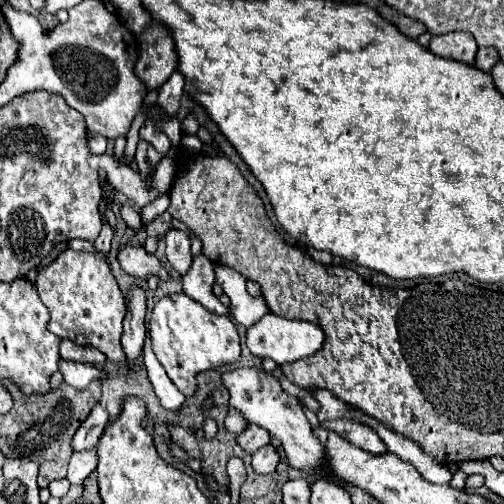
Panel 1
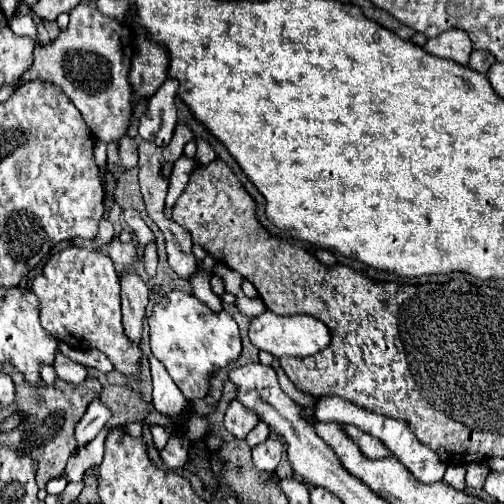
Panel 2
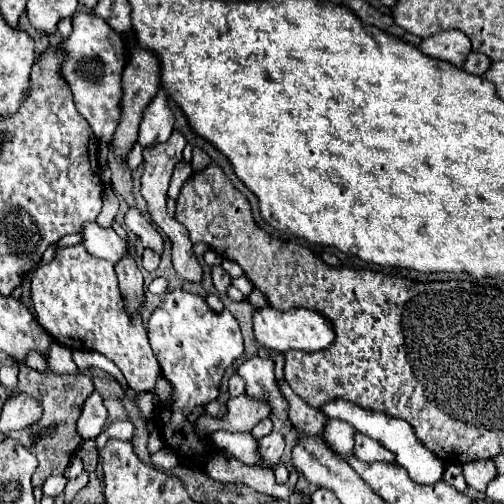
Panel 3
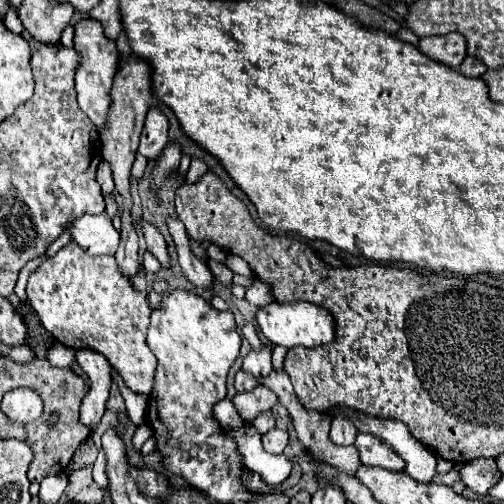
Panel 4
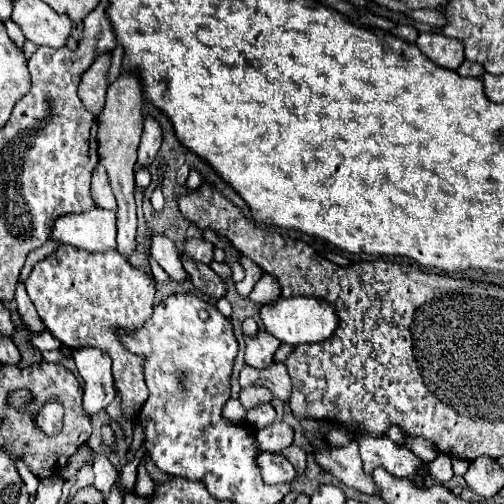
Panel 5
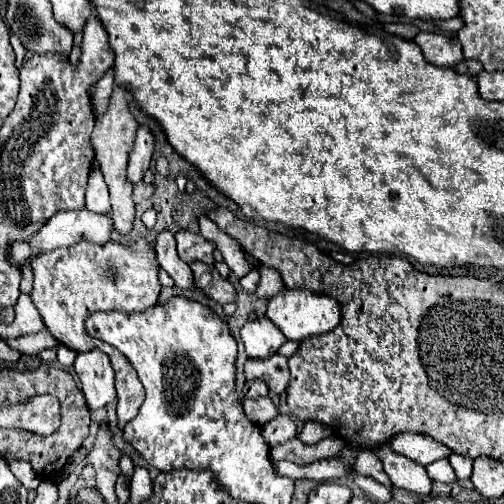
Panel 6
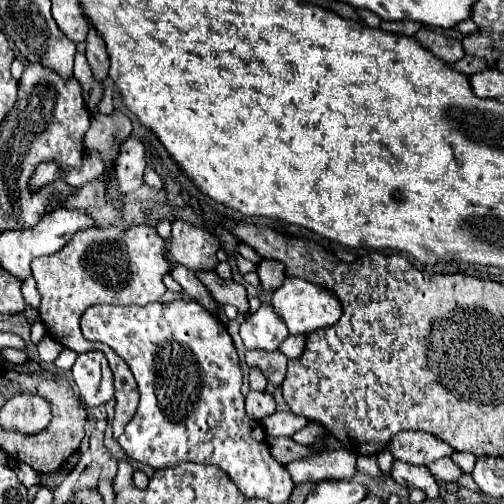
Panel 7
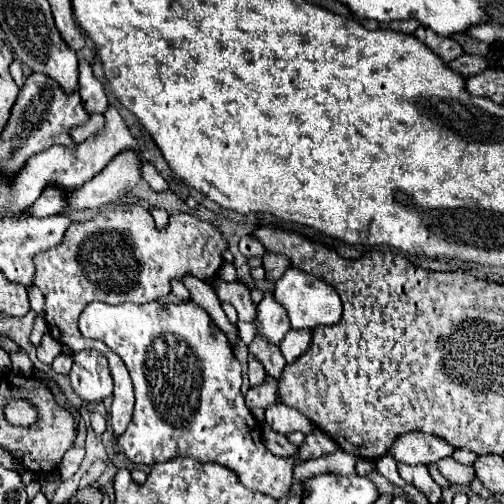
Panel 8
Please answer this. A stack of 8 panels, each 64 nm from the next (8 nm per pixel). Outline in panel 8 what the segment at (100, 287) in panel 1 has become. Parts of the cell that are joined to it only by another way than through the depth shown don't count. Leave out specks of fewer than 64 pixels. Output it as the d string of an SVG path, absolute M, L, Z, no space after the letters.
M136 202L128 208L108 208L92 220L72 222L64 234L62 244L36 254L36 286L42 290L46 298L46 324L52 338L60 344L70 346L72 352L78 352L82 348L96 348L108 358L110 374L114 380L110 420L116 436L124 434L132 416L132 380L118 354L114 354L106 344L98 340L86 340L80 334L80 312L92 300L106 304L144 304L158 300L170 294L172 280L182 280L184 276L196 276L198 280L208 282L216 278L222 266L224 250L228 250L228 240L214 224L194 214L172 212L168 226L158 230L154 226L150 210L142 208Z

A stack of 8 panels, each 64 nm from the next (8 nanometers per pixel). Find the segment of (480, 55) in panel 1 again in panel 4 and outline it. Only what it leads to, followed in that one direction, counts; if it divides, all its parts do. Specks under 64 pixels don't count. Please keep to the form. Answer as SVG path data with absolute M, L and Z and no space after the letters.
M468 56L468 58L462 62L460 72L462 72L464 76L480 78L480 76L486 72L486 68L484 68L484 64L480 64L480 60L472 60L472 56Z

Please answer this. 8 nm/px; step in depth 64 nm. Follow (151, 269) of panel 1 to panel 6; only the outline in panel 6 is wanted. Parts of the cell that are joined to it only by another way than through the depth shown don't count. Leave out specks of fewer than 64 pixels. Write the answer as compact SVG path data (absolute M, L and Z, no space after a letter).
M64 210L64 212L56 212L50 220L46 220L44 228L40 228L34 236L22 240L22 242L12 242L8 246L8 262L12 266L22 268L28 260L42 256L46 252L52 252L56 248L64 248L64 246L72 246L76 242L80 242L82 238L92 240L92 242L108 242L112 236L112 216L110 214L96 214L96 212L88 212L88 210Z

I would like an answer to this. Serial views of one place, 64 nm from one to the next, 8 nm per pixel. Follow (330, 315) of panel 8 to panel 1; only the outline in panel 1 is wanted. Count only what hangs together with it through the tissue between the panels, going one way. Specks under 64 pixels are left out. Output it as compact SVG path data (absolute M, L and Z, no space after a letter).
M268 312L256 324L252 324L252 328L248 328L246 344L248 344L250 352L256 354L258 358L268 356L278 364L286 364L286 362L294 362L294 360L300 360L304 356L318 352L324 344L324 332L320 326L316 326L308 320L288 320L288 318L280 318L272 312Z

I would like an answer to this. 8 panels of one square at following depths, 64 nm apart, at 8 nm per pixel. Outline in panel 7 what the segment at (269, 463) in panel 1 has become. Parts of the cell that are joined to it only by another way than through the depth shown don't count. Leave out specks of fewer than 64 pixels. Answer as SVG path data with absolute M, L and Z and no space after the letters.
M274 412L262 420L262 426L268 436L292 436L298 430L302 430L308 424L304 416L298 416L294 412Z

